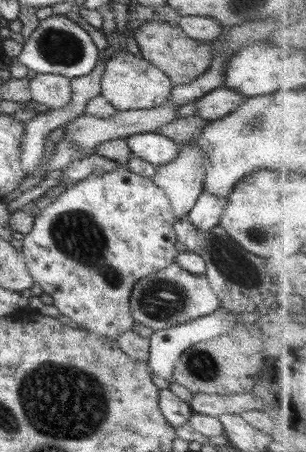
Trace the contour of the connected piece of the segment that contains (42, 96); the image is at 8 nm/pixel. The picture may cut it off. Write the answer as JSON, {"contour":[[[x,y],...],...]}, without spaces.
{"contour":[[[36,74],[29,79],[32,100],[50,108],[62,108],[72,103],[70,79],[62,75]]]}

